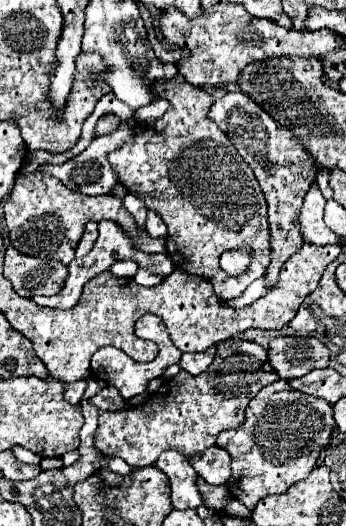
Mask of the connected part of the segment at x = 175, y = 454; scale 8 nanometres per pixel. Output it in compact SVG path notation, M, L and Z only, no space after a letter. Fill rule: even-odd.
M166 450L156 466L170 478L171 502L174 509L196 509L202 505L202 496L196 488L196 472L188 458L178 450Z

